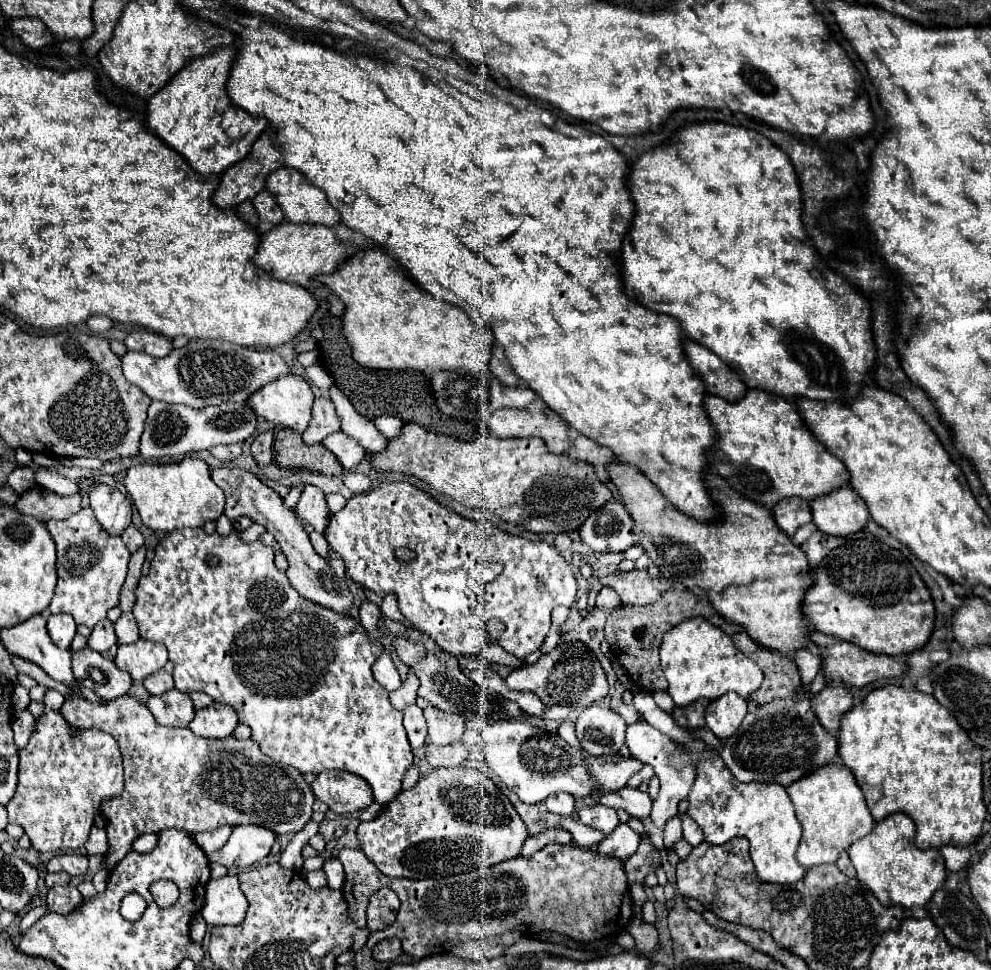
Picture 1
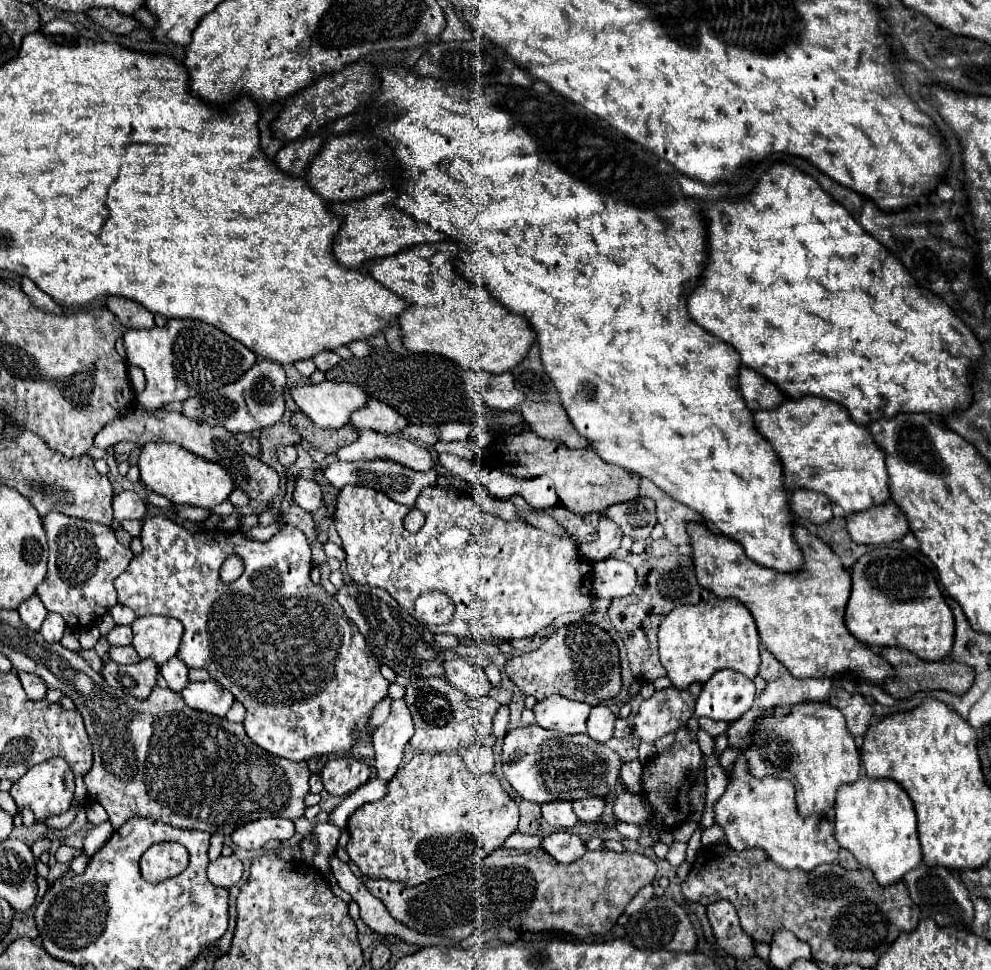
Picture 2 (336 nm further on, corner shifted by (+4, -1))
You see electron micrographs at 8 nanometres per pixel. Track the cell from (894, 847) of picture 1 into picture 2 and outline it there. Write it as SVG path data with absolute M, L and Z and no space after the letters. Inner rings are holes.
M860 776L850 784L842 784L836 794L834 812L836 840L842 848L848 848L862 866L874 872L878 884L888 886L898 882L920 864L922 852L916 834L916 812L912 800L896 780Z

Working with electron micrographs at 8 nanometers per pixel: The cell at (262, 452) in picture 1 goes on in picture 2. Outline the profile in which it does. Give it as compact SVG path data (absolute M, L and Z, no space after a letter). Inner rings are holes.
M280 446L280 448L278 448L278 460L280 460L280 464L282 464L284 468L292 466L292 464L296 462L296 458L298 458L298 452L296 452L294 446Z

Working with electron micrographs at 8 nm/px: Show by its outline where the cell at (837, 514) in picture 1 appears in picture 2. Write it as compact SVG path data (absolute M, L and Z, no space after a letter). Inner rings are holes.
M890 500L864 512L850 514L848 532L856 544L884 544L896 542L910 532L906 514Z

